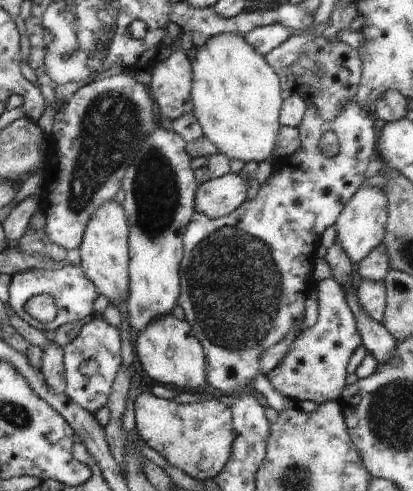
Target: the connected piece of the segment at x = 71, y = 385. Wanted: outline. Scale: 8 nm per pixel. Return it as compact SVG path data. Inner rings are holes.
M96 316L87 322L80 336L65 348L67 365L67 394L86 410L96 414L108 406L118 373L122 368L123 334L106 319Z

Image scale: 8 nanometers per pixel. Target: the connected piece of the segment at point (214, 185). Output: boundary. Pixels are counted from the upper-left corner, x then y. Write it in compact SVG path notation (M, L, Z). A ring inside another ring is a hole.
M238 173L200 182L197 210L210 219L229 215L246 202L247 182Z

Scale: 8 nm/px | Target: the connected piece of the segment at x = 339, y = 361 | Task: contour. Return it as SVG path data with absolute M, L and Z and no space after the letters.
M328 275L314 281L317 290L319 315L316 324L305 328L287 349L284 357L267 378L276 392L290 398L297 405L314 400L318 405L338 400L346 384L346 368L354 351L361 345L355 316L345 299L345 292L336 279Z

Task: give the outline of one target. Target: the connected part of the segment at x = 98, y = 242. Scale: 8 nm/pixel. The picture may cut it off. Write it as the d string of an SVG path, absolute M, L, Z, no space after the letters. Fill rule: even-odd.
M117 201L103 204L95 212L89 224L81 250L81 264L86 274L96 283L99 292L107 296L111 303L122 304L131 294L131 221L126 209Z

